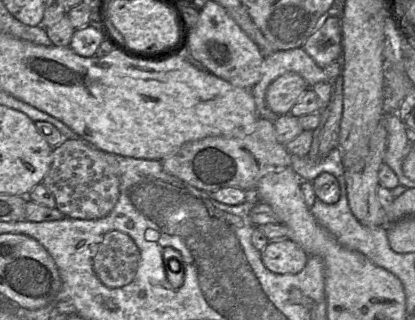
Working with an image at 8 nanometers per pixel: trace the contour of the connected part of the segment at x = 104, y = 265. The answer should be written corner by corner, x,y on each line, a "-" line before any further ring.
110,231
98,245
92,258
92,267
106,287
120,288
133,281
139,259
139,249
128,235

